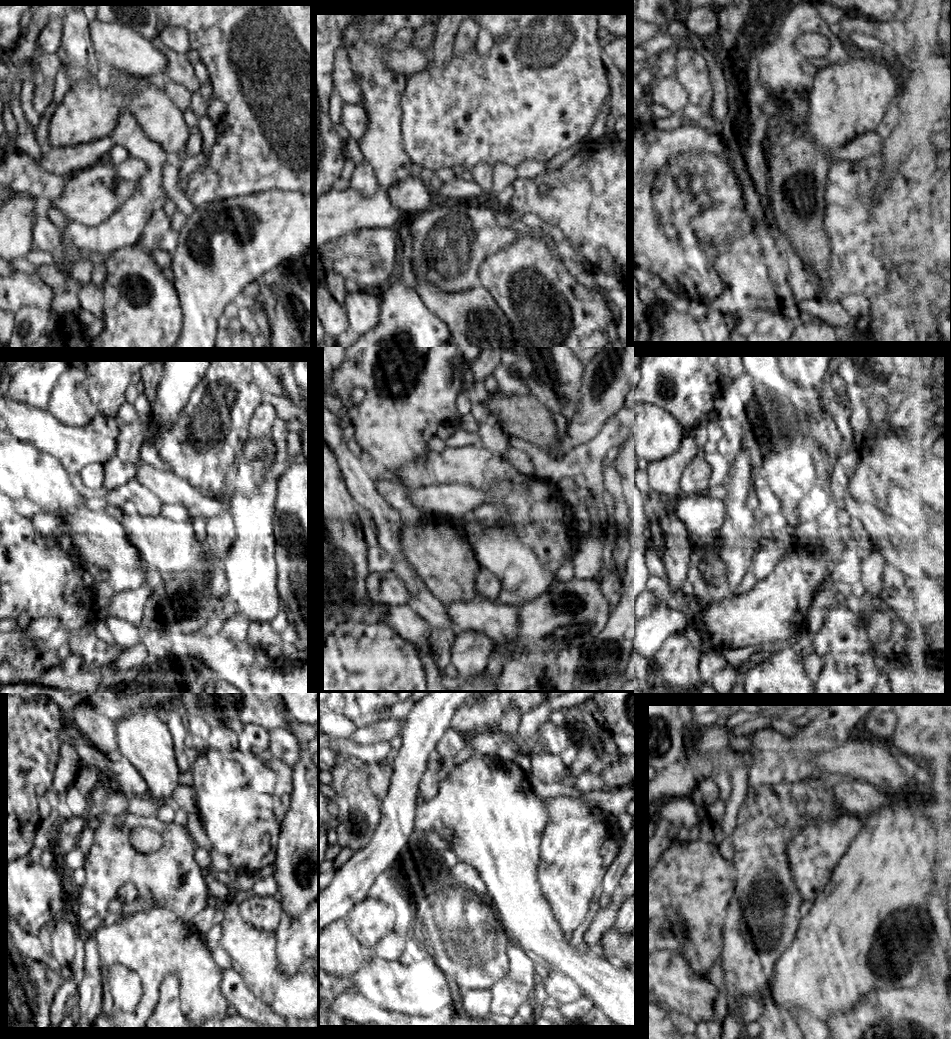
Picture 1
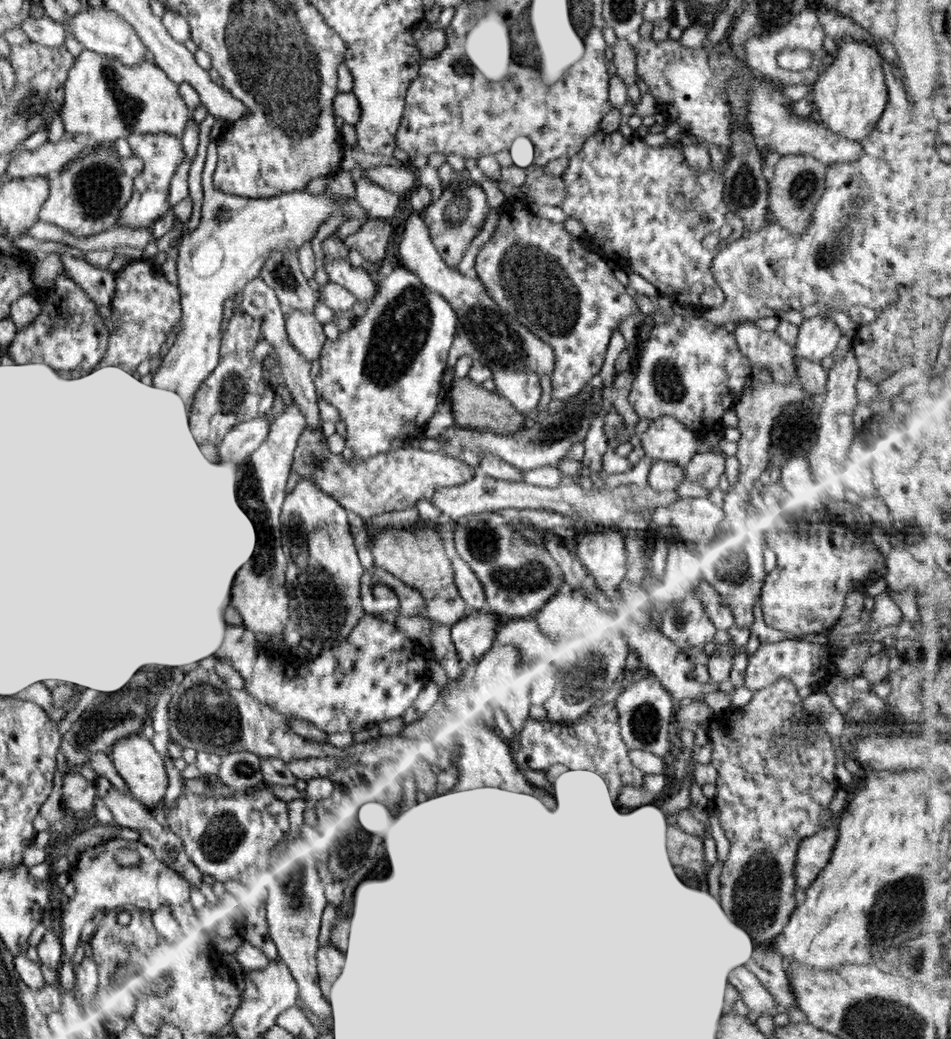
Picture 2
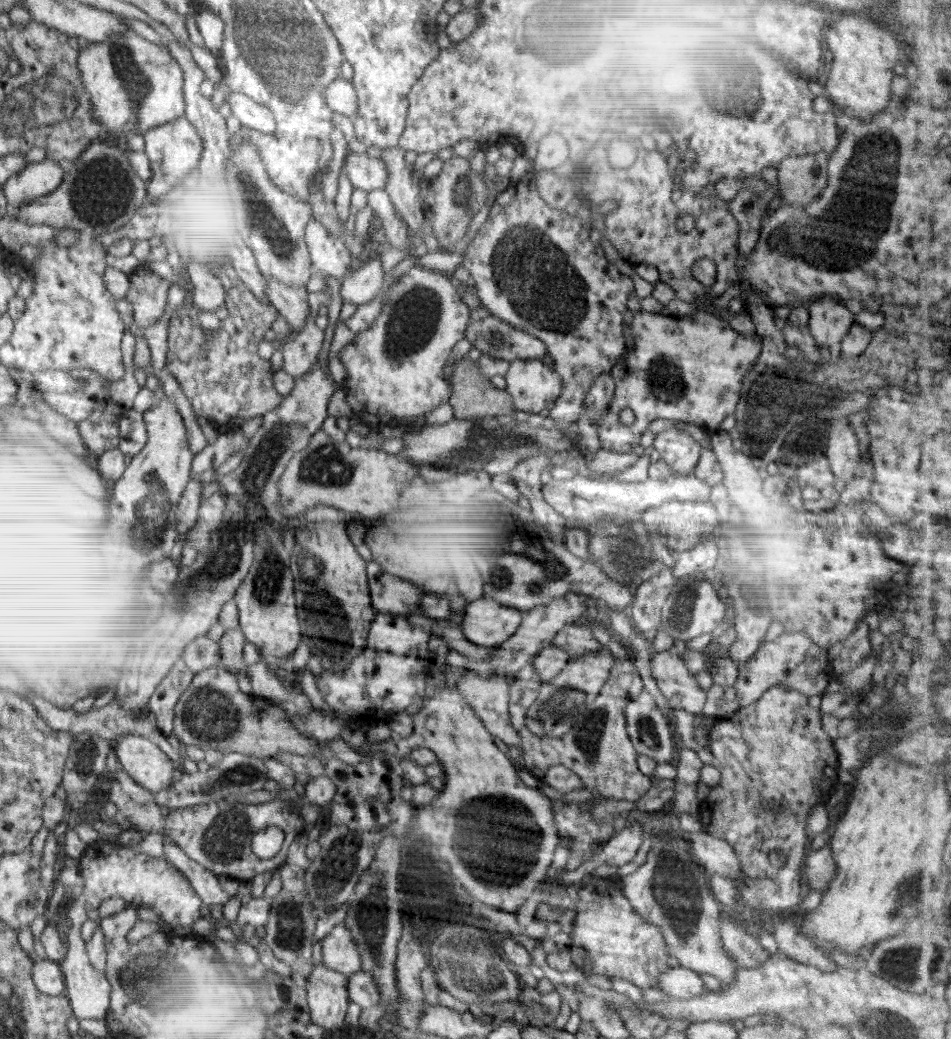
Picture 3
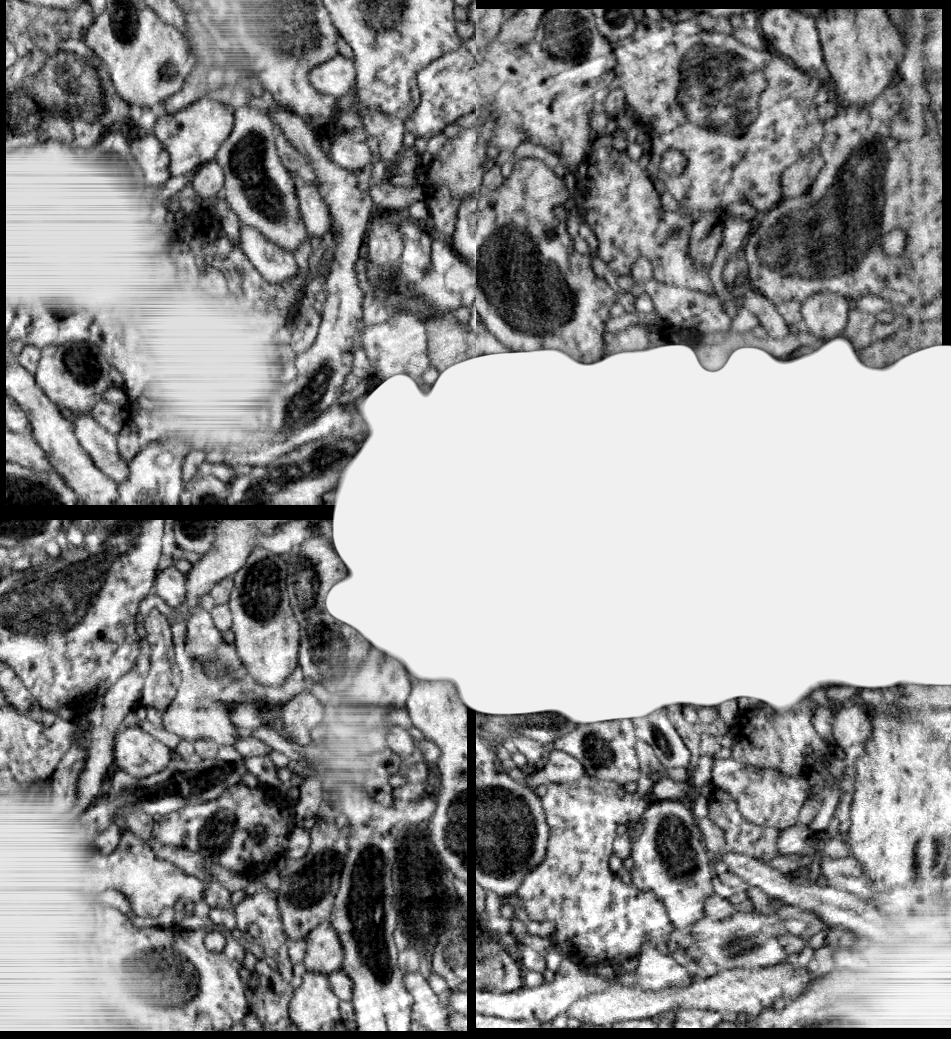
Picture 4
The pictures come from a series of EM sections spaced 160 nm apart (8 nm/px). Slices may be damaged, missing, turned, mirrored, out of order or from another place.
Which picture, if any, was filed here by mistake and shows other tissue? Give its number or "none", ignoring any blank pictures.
none

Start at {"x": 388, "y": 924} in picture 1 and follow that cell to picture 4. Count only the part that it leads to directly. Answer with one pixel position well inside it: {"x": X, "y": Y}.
{"x": 324, "y": 955}

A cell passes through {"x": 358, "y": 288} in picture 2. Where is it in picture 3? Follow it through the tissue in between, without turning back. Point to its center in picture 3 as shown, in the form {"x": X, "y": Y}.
{"x": 330, "y": 255}

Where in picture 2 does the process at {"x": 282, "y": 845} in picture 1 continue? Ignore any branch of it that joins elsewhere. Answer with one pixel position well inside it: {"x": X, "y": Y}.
{"x": 294, "y": 912}

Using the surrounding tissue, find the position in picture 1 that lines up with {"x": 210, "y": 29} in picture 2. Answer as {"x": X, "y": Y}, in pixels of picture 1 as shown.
{"x": 208, "y": 32}

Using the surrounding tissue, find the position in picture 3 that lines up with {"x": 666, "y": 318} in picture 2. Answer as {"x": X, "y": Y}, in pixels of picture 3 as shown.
{"x": 671, "y": 315}

